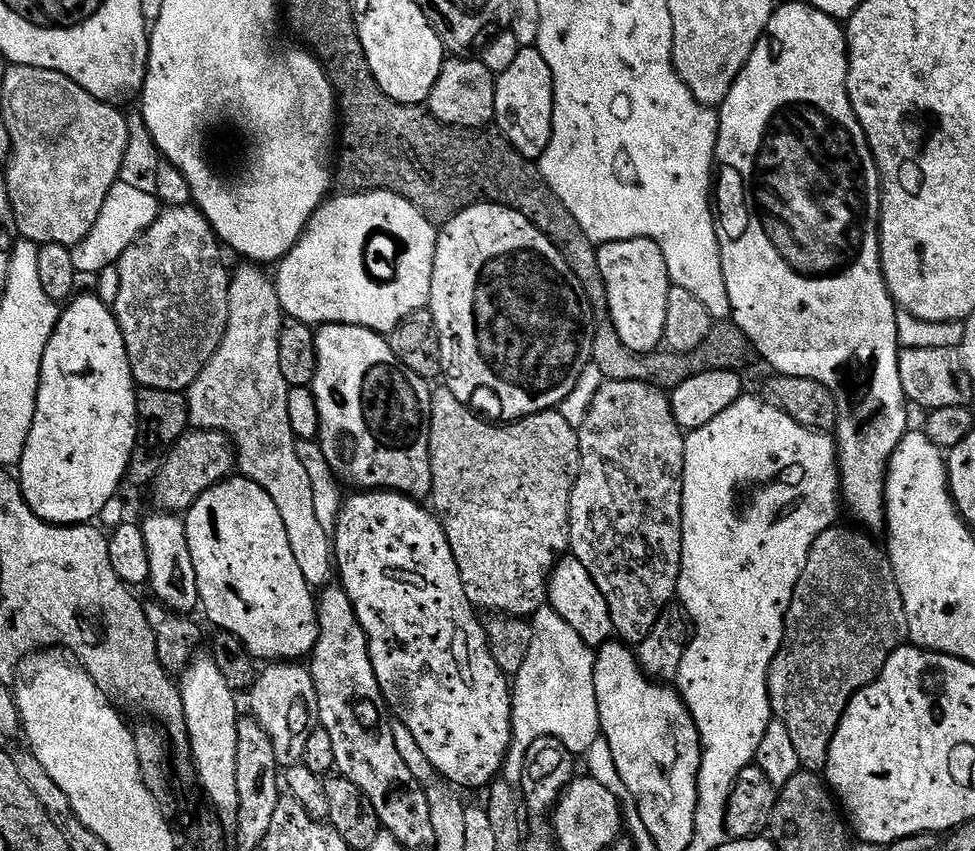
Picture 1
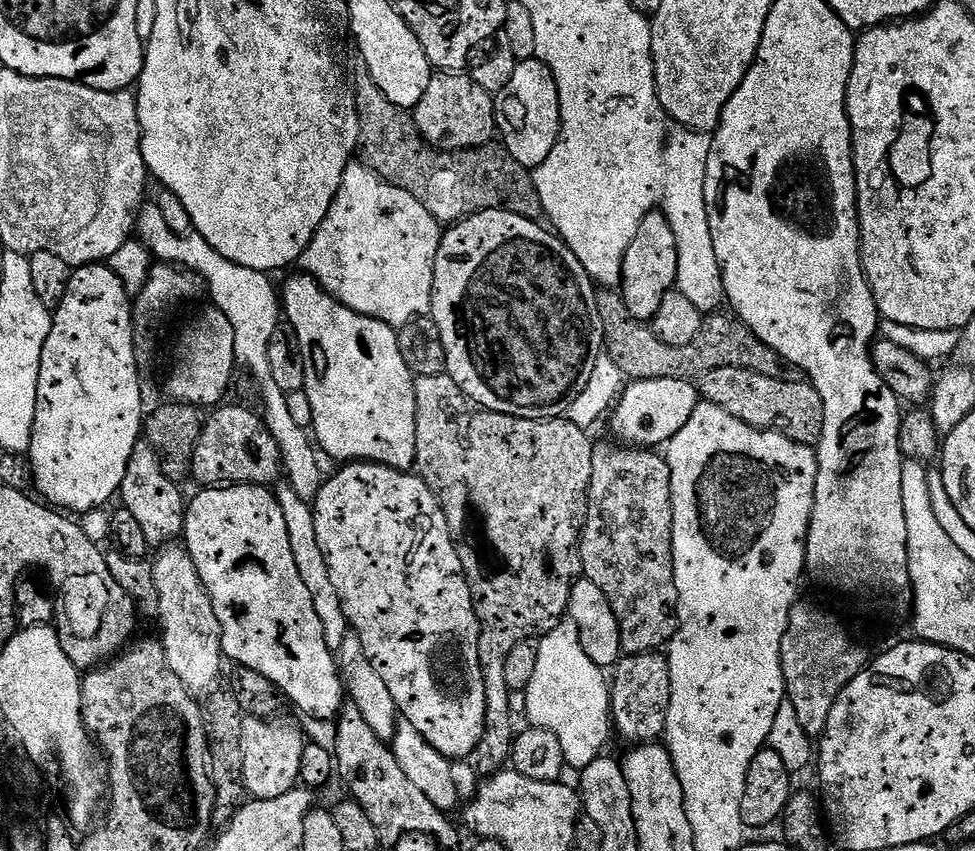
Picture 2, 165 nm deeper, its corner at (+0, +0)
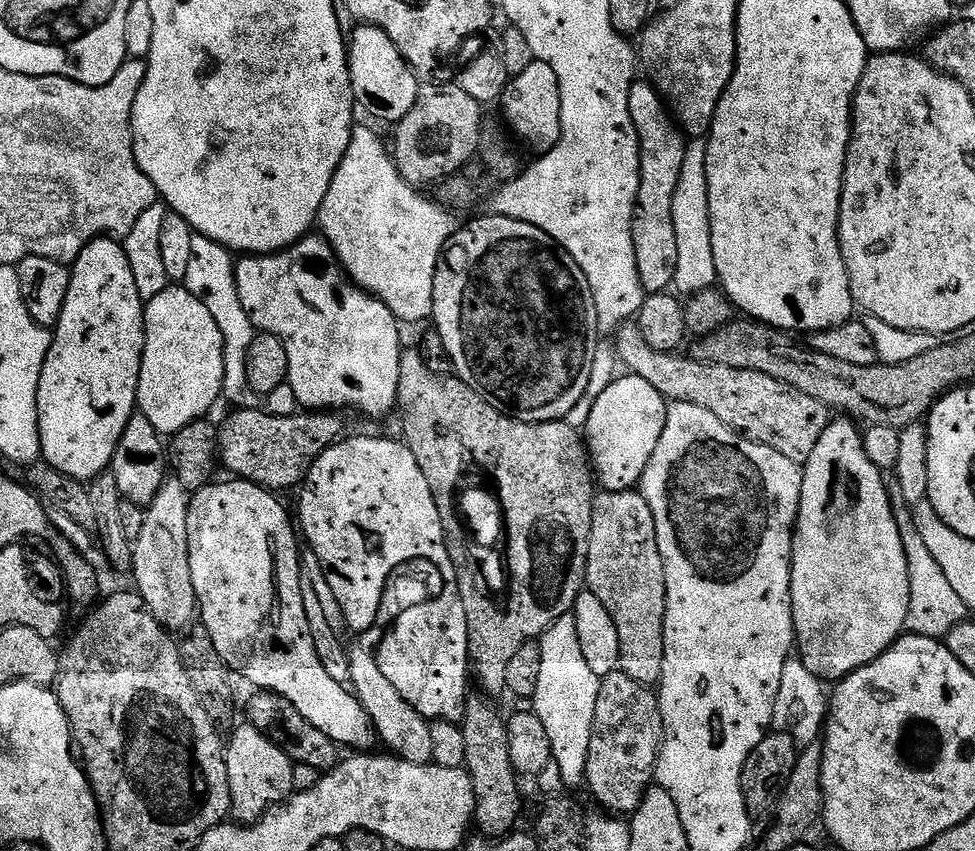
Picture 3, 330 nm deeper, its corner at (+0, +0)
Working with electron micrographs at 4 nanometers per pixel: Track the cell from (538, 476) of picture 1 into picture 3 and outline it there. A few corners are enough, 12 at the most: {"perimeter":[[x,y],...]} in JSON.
{"perimeter":[[401,351],[396,408],[438,506],[474,676],[586,588],[594,473]]}

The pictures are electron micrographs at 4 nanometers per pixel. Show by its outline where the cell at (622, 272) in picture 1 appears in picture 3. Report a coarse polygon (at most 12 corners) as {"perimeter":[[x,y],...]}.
{"perimeter":[[653,84],[632,85],[640,139],[632,241],[640,287],[678,272],[674,194],[686,136]]}

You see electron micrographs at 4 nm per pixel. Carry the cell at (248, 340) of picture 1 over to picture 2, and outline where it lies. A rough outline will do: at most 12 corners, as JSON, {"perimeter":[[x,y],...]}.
{"perimeter":[[287,482],[274,495],[286,518],[294,566],[310,590],[326,646],[340,651],[350,625],[318,533],[311,503]]}

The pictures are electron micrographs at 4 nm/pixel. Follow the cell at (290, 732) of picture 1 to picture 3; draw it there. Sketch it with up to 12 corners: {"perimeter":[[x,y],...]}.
{"perimeter":[[247,722],[227,737],[231,815],[251,826],[293,795],[294,760]]}

